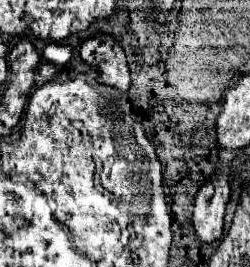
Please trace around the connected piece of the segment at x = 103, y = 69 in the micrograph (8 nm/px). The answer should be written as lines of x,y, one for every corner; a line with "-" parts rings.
98,35
96,39
86,39
80,47
80,57
86,65
98,67
98,83
116,87
120,93
130,89
130,71
122,47
110,35

